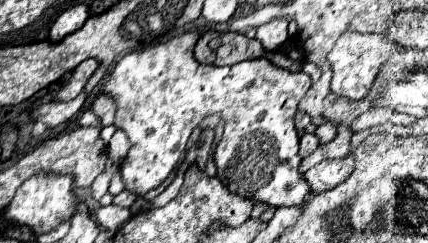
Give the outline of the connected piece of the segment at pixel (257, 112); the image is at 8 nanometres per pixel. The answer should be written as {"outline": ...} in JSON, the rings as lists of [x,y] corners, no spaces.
{"outline":[[[184,33],[166,43],[124,55],[104,87],[104,93],[112,95],[118,105],[114,125],[130,139],[130,151],[120,165],[126,189],[134,195],[144,195],[162,185],[176,169],[192,131],[206,117],[218,115],[224,131],[216,147],[216,167],[218,173],[224,173],[224,183],[236,181],[236,177],[228,177],[228,165],[236,161],[240,145],[256,137],[256,141],[268,141],[268,157],[272,157],[268,181],[264,185],[236,181],[234,193],[276,207],[302,205],[310,185],[298,173],[300,157],[294,115],[312,79],[302,71],[292,73],[276,67],[264,57],[230,67],[202,65],[192,55],[196,41],[198,33]]]}

